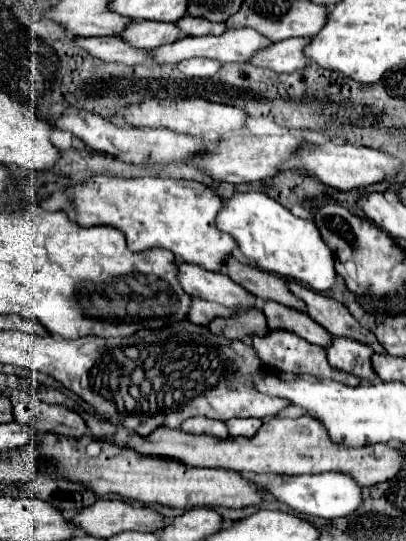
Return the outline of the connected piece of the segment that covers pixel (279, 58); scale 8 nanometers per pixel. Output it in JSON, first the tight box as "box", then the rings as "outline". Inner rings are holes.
{"box":[249,39,311,73],"outline":[[[283,39],[277,45],[271,45],[257,53],[249,63],[271,69],[275,73],[293,73],[297,69],[305,69],[309,65],[309,57],[305,57],[305,45],[311,39]]]}

